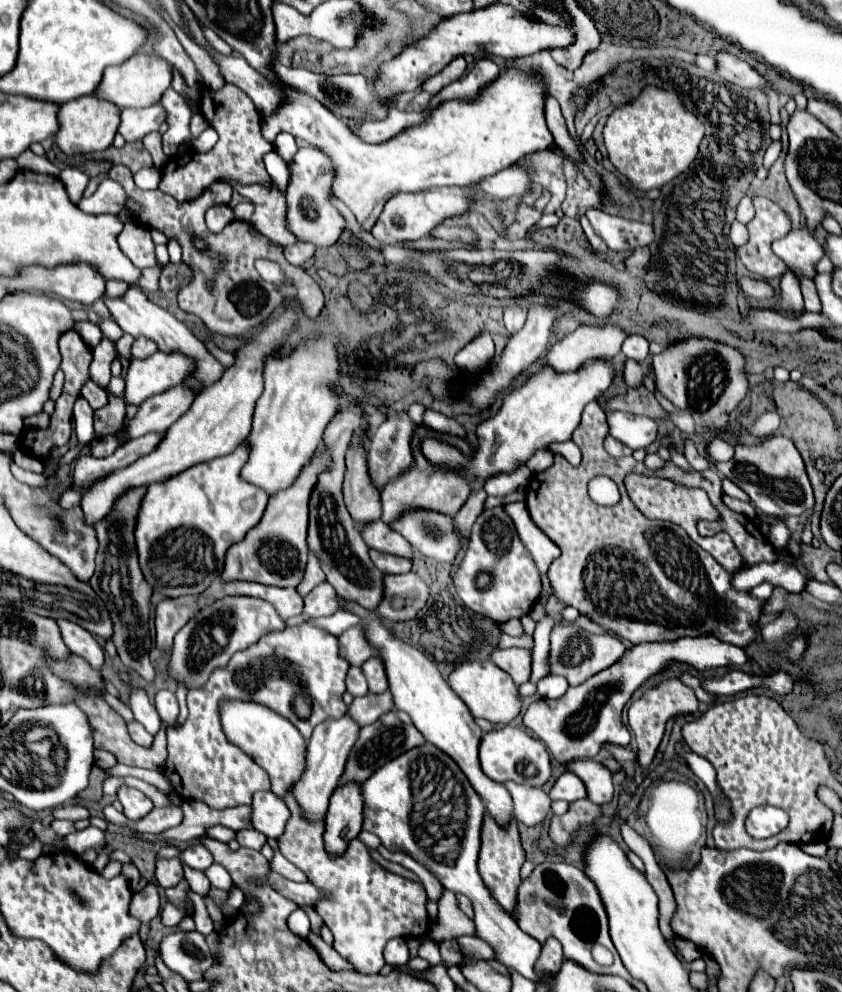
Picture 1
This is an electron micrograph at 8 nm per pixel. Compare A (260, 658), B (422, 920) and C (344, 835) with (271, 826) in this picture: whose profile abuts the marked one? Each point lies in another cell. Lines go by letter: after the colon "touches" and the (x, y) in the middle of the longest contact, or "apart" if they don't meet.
A: touches (258, 790)
B: touches (290, 816)
C: apart

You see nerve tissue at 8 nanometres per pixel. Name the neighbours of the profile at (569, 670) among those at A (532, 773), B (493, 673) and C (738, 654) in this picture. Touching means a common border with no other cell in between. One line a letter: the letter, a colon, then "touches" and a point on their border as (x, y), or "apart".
A: apart
B: apart
C: touches (599, 671)

